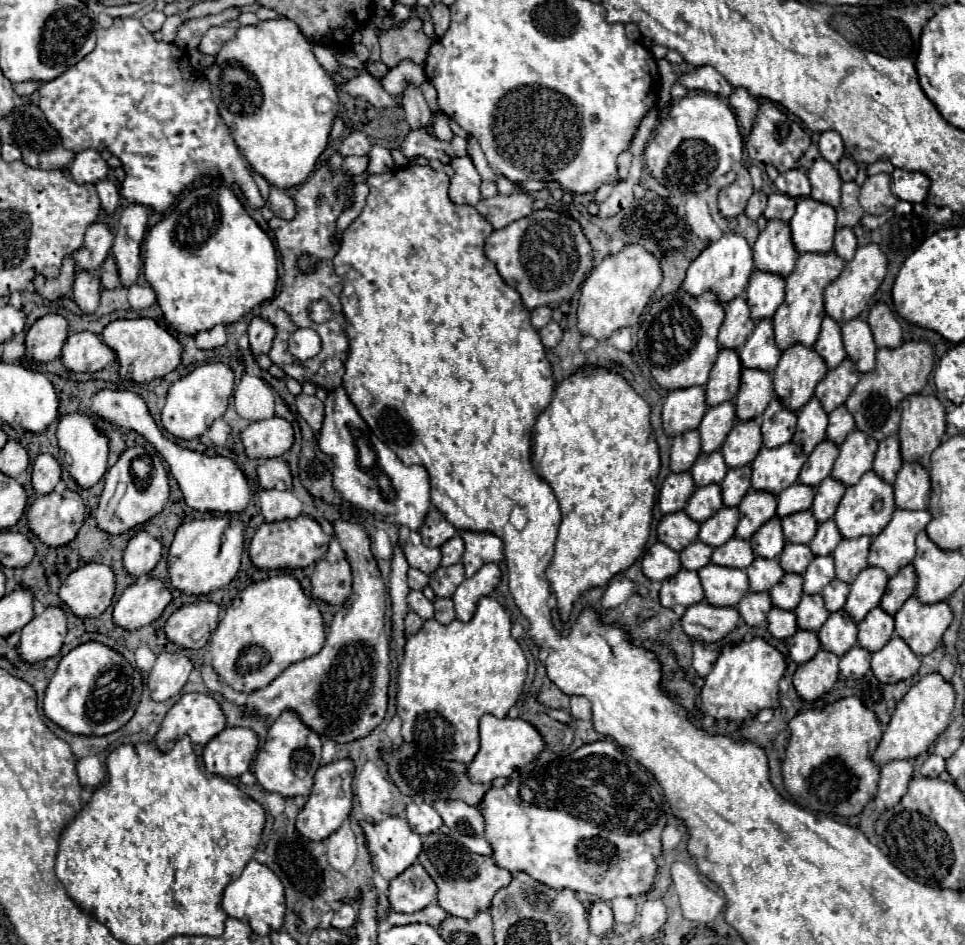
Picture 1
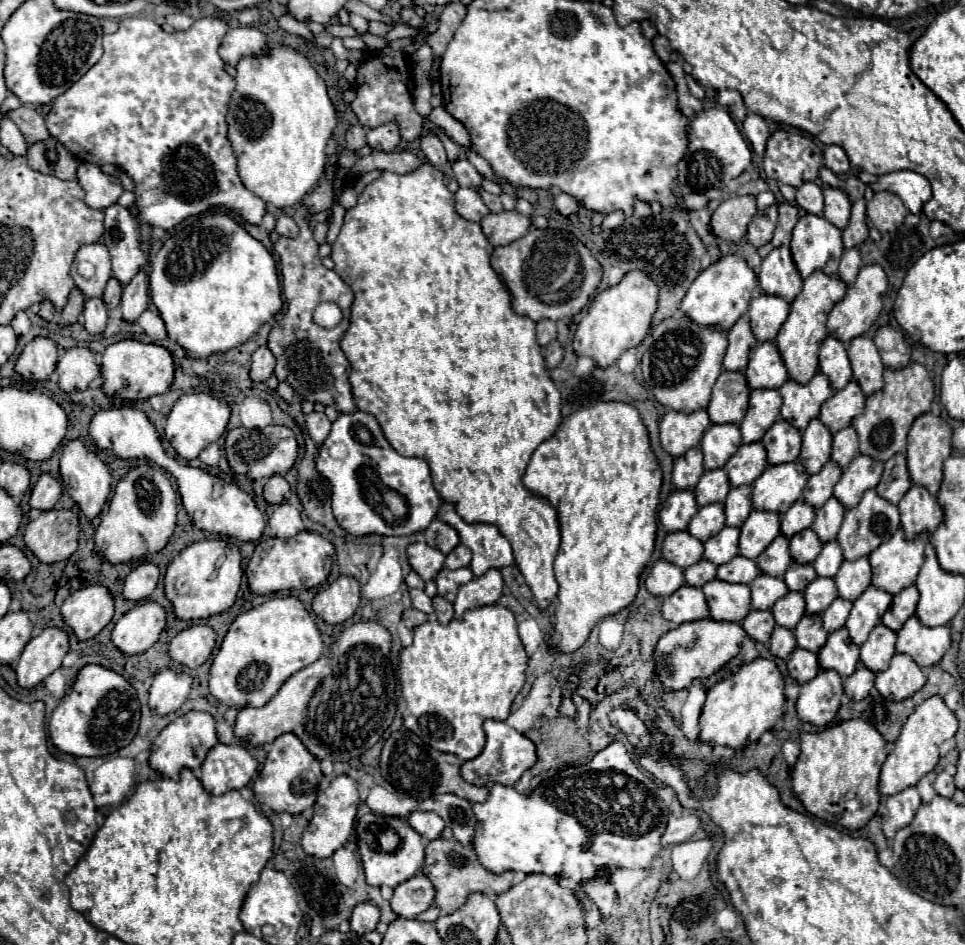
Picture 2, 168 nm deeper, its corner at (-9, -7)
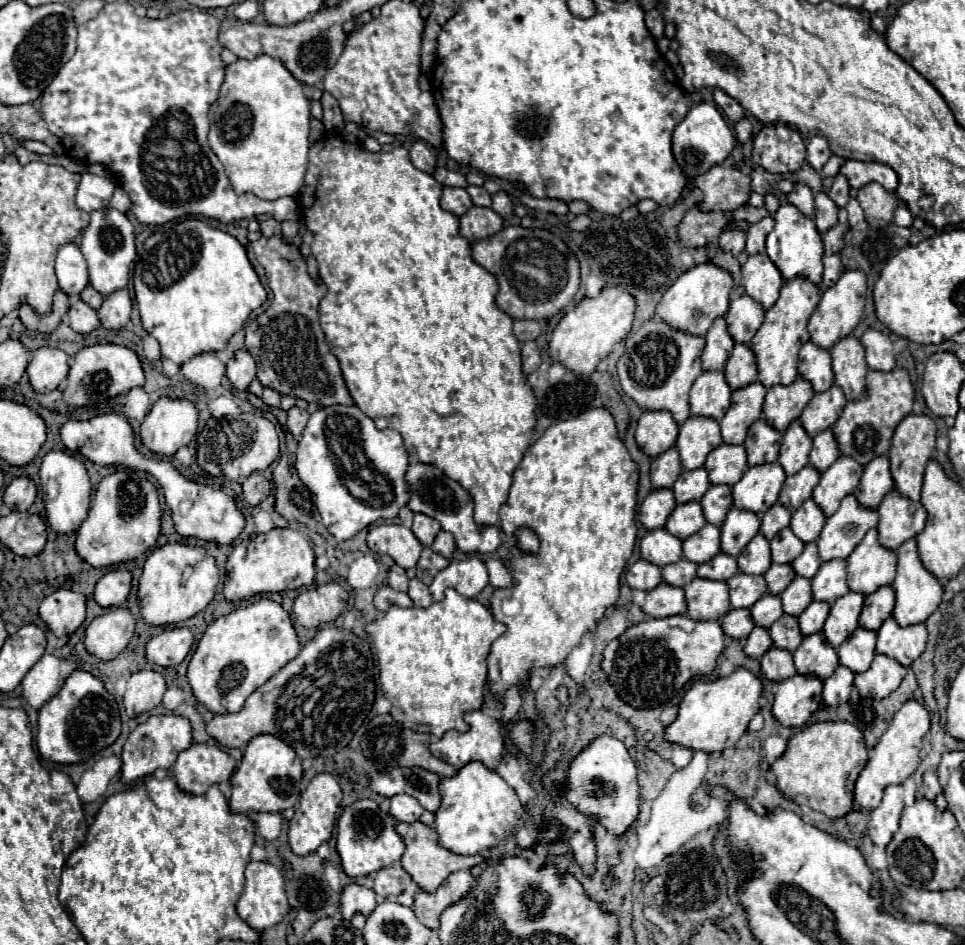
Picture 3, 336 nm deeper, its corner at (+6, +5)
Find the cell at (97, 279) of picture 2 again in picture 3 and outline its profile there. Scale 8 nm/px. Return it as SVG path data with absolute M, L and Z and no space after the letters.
M75 243L63 245L57 253L55 275L61 291L69 297L77 297L87 287L87 265Z

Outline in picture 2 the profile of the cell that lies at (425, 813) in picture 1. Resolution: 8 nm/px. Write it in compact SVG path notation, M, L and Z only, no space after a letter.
M412 811L408 817L408 823L412 829L416 829L424 837L424 841L432 841L440 837L442 829L446 827L444 819L430 811Z

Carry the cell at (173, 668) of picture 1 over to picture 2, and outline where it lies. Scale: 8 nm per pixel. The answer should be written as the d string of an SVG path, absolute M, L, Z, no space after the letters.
M164 669L154 677L150 687L150 709L158 715L172 713L184 705L192 689L192 675L176 669Z

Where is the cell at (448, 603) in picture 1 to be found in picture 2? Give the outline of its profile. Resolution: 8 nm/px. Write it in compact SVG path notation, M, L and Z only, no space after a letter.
M434 597L434 611L442 625L448 625L454 619L454 605L450 601L444 601L444 597Z

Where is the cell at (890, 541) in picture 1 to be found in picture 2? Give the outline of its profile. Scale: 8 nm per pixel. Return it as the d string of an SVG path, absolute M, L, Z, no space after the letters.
M898 529L890 541L882 543L870 553L872 565L872 585L884 589L892 595L900 593L912 585L924 563L924 545L928 543L928 533L908 539L904 529Z

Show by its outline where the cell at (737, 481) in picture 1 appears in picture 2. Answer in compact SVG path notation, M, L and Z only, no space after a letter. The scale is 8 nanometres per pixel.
M740 485L732 487L726 501L724 501L724 511L726 511L726 523L742 527L746 517L752 511L752 487L750 485Z

